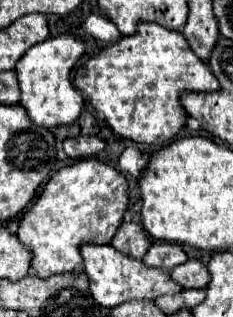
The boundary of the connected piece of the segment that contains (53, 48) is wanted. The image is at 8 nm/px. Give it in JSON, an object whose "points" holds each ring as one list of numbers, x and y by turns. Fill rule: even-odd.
{"points":[[62,34,56,38,48,38,36,46,32,46,24,58,16,64,18,72,18,82,20,82,20,104,28,110,28,116,32,118,34,124,38,126,62,126,62,124,72,124,78,120,80,110,84,106,82,94,72,86,72,70,76,62,86,54,86,44,72,36,72,34]]}

